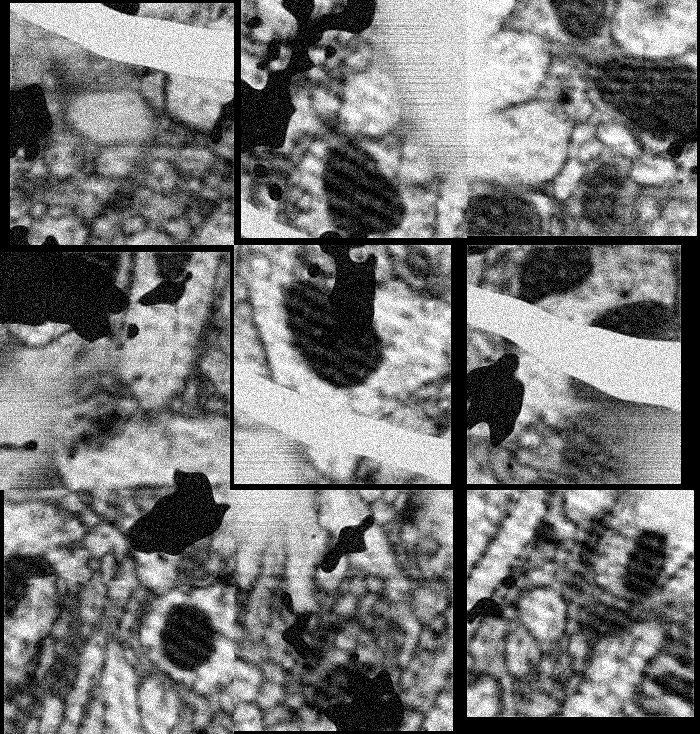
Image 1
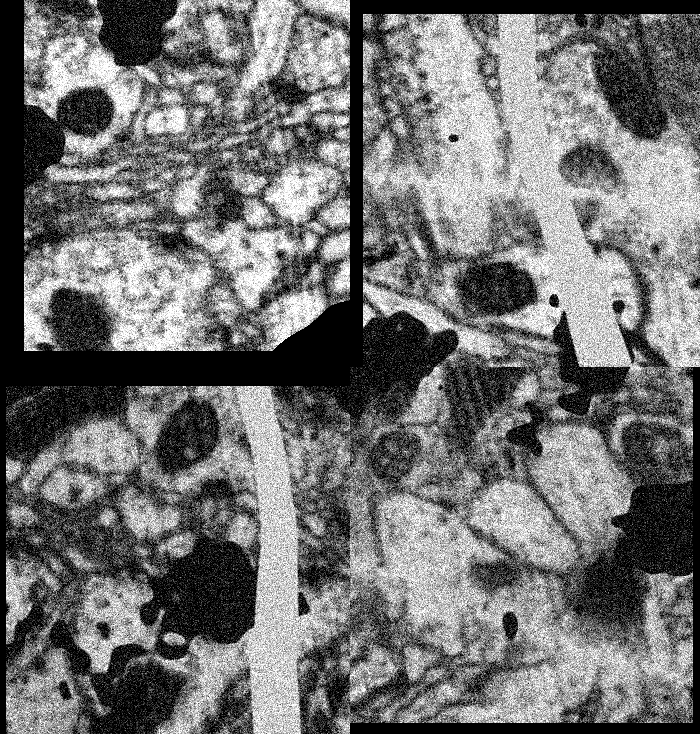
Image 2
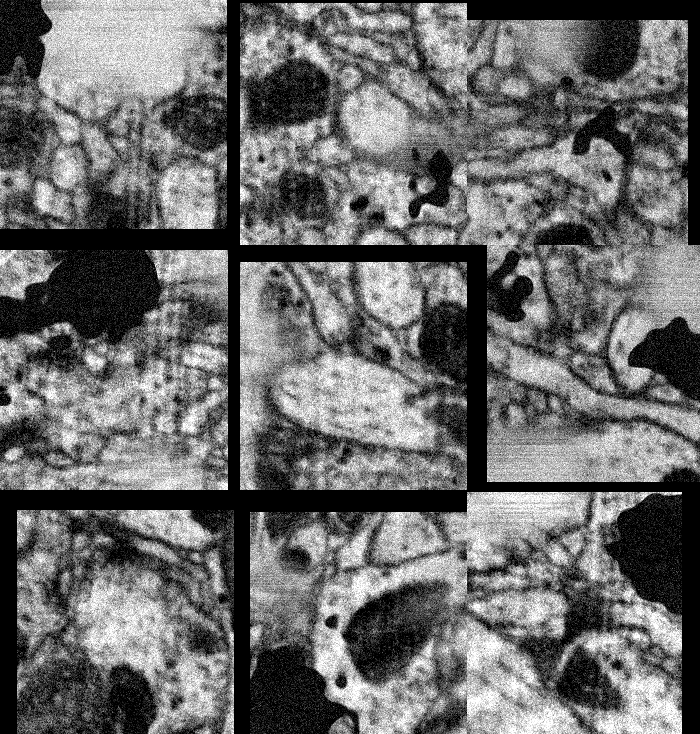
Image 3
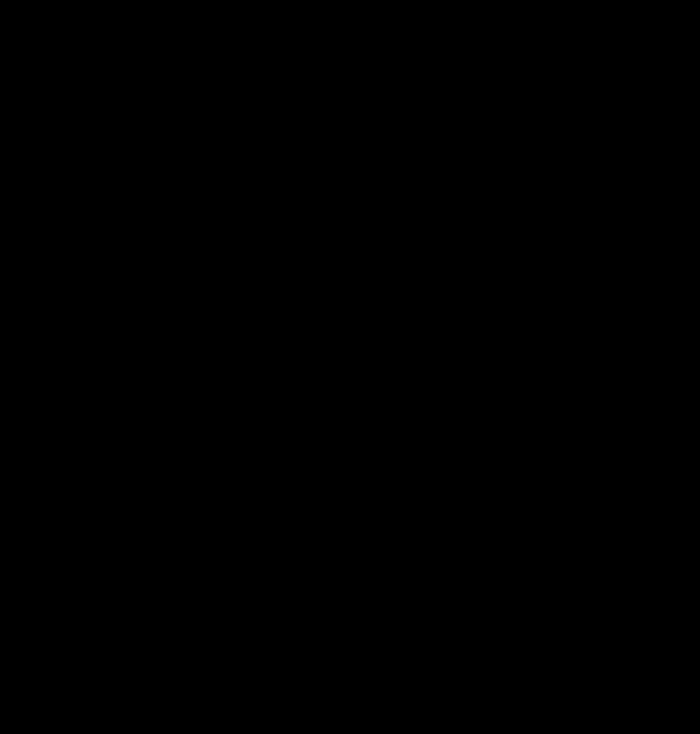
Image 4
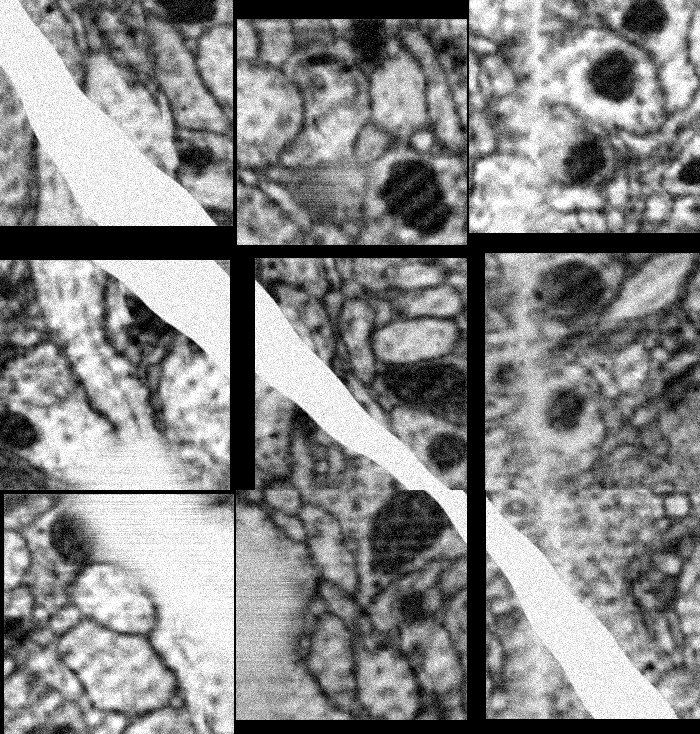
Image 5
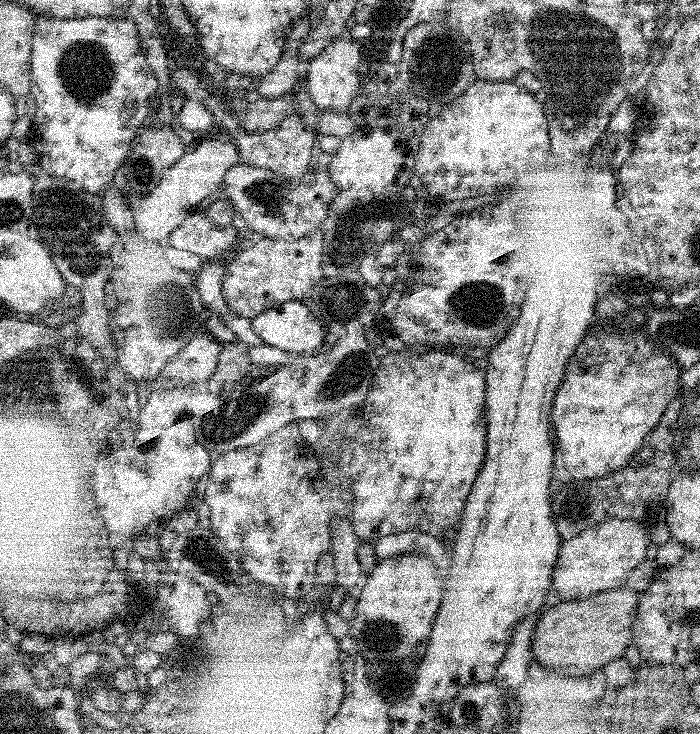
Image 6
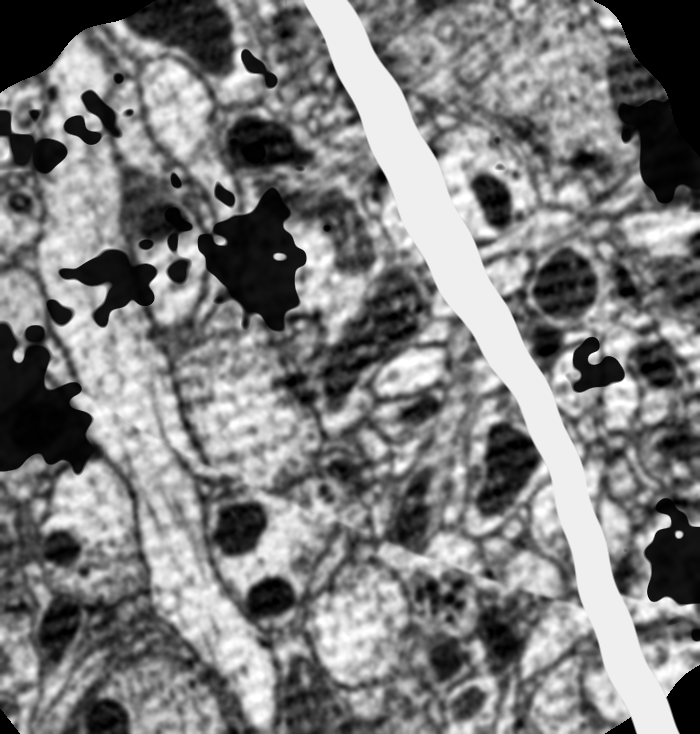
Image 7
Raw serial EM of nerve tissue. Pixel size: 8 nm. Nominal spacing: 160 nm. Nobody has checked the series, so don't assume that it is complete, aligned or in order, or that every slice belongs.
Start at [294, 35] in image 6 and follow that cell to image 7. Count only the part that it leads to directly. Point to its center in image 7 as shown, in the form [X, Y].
[616, 525]

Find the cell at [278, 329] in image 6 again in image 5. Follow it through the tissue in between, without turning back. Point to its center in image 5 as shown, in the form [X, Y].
[404, 342]

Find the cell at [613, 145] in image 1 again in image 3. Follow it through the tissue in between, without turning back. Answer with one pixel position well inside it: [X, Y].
[67, 167]

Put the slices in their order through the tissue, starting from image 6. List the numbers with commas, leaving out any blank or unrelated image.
6, 7, 5, 3, 1, 2

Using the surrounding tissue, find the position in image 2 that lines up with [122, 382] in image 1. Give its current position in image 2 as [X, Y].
[410, 227]

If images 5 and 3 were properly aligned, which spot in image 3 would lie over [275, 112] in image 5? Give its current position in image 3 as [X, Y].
[364, 235]

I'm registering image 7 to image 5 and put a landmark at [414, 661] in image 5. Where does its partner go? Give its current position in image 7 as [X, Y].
[223, 97]

